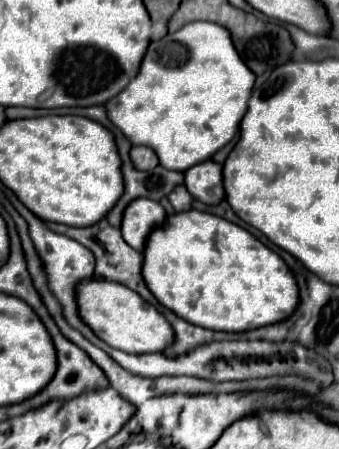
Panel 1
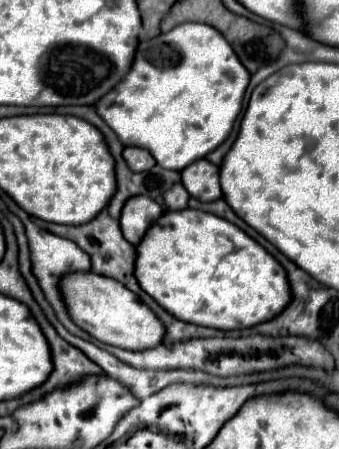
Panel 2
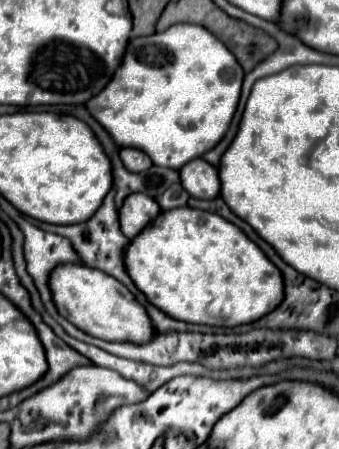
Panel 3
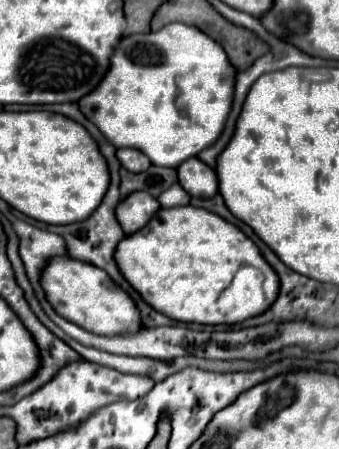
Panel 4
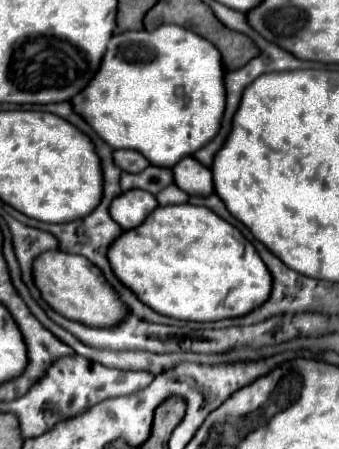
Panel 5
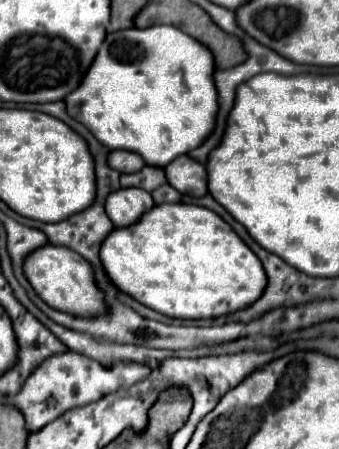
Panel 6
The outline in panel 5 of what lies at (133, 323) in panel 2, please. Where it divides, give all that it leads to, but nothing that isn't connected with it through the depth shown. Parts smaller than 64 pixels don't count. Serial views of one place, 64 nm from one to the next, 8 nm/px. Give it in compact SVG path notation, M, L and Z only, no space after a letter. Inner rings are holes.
M62 250L44 252L34 262L34 282L42 298L62 316L84 322L90 328L116 328L128 314L130 308L120 300L116 290L106 282L100 268L88 264L84 256L68 256Z

